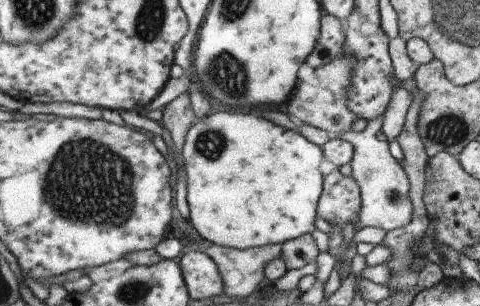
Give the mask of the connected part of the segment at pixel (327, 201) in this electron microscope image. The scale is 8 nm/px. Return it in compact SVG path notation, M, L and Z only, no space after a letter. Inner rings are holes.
M332 170L322 180L315 216L336 226L350 224L358 230L359 188L349 176Z

